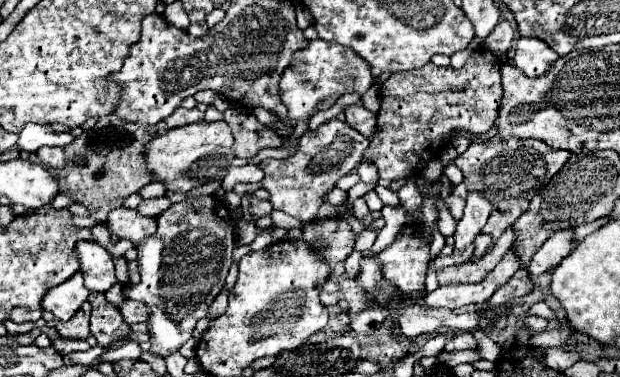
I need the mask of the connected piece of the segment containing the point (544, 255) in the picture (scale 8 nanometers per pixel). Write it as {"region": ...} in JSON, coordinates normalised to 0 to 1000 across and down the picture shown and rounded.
{"region":[[[923,607],[897,613],[890,629],[881,634],[881,645],[858,682],[858,698],[852,708],[855,729],[865,735],[865,729],[871,729],[877,719],[887,719],[887,714],[900,708],[903,692],[919,676],[926,650],[929,645],[926,645],[926,613]]]}

